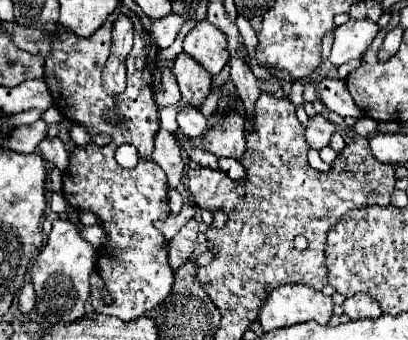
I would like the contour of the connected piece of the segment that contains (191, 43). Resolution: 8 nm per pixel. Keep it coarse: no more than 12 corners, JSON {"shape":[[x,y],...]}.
{"shape":[[197,22],[183,50],[211,74],[229,60],[225,34]]}

